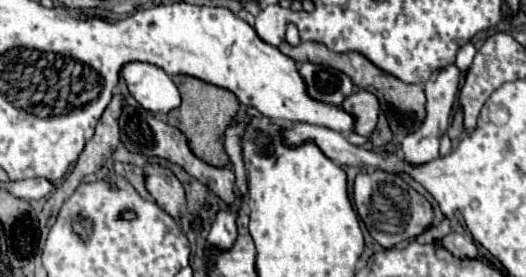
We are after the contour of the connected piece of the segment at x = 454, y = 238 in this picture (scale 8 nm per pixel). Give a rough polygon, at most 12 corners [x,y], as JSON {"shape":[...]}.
{"shape":[[450,233],[442,245],[460,259],[478,253],[470,233]]}

